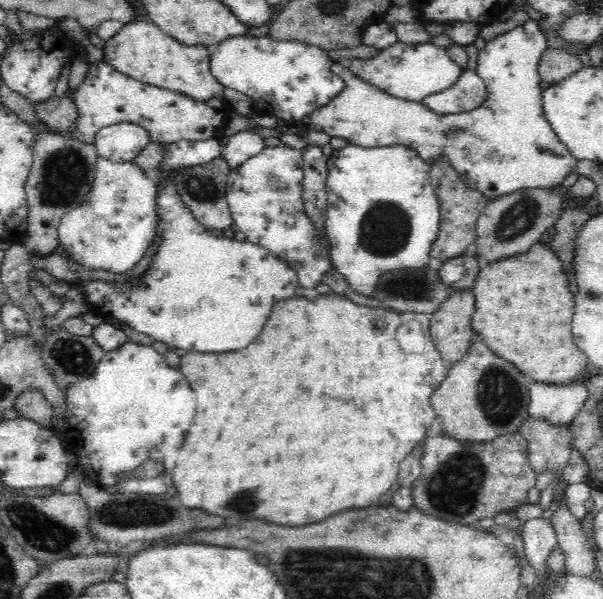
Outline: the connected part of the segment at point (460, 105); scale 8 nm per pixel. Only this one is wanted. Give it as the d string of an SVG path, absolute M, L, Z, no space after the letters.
M464 69L462 77L448 89L425 97L424 104L441 114L464 113L478 109L488 97L485 82L475 70Z

